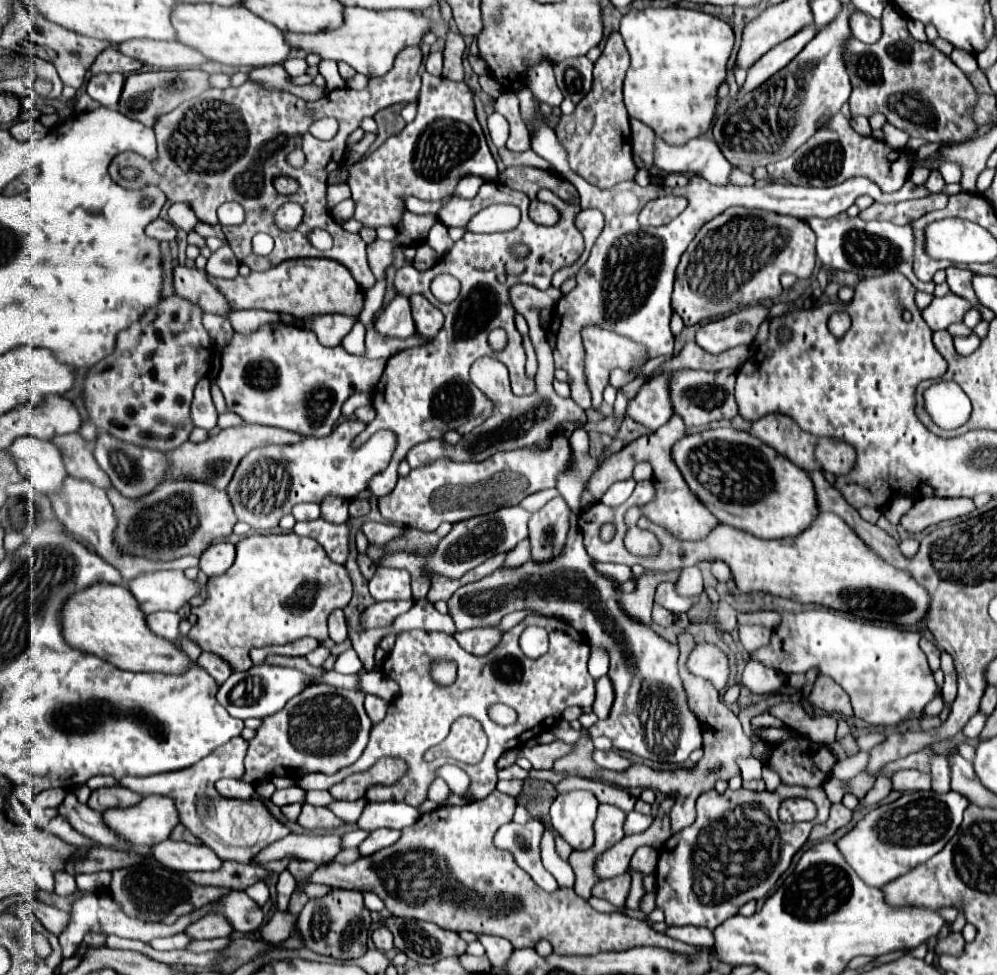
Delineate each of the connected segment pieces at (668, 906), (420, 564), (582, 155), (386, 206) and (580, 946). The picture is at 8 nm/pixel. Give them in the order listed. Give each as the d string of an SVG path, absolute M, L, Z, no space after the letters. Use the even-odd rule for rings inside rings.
M780 784L776 792L750 792L746 788L726 790L718 794L710 790L702 794L696 802L696 820L692 826L682 828L674 834L662 848L656 866L656 908L660 908L666 916L668 926L704 926L716 928L728 916L738 914L740 906L748 900L758 900L768 896L780 874L790 866L792 856L804 846L810 836L812 826L822 824L828 818L830 800L824 794L824 788L800 788ZM786 798L810 798L816 804L816 818L810 822L794 822L782 824L778 818L778 808Z
M520 506L512 508L500 508L488 516L476 516L470 520L462 520L452 524L452 530L438 542L436 550L428 556L420 556L414 552L394 552L384 554L378 562L378 566L388 568L402 568L410 572L412 578L412 594L414 598L426 598L426 592L430 590L430 578L432 574L446 576L446 578L462 578L468 570L480 566L484 560L498 552L510 552L520 540L528 536L528 518L530 512L526 512Z
M612 32L602 56L594 64L594 84L588 96L576 104L574 114L560 118L554 128L560 144L568 152L570 168L590 184L598 188L612 188L622 180L632 180L636 166L632 162L632 140L630 140L630 118L622 102L622 82L630 64L628 50L618 32Z
M424 72L414 122L410 122L400 134L388 138L370 156L350 166L348 186L352 190L352 200L356 202L354 218L366 228L396 228L406 210L406 196L440 200L452 194L458 180L468 174L484 180L498 178L496 162L476 118L472 90L466 82L452 82Z
M498 790L490 792L484 800L476 800L472 804L438 806L432 812L422 814L412 826L404 828L396 844L372 856L358 858L348 866L324 864L310 876L310 882L328 884L332 888L344 888L344 890L360 890L360 892L370 890L380 896L380 900L386 904L392 916L434 922L440 928L452 932L470 930L476 934L480 932L490 936L502 936L510 940L514 948L534 948L538 940L548 940L552 944L554 954L564 954L564 956L592 956L596 952L626 950L632 946L662 946L682 954L696 952L698 946L688 946L684 942L668 938L666 934L656 932L646 920L628 918L618 912L612 914L596 912L584 898L580 898L578 902L574 888L558 888L556 892L544 892L542 888L538 888L536 882L532 882L530 876L520 866L516 866L514 858L508 852L498 850L492 842L496 830L504 822L512 820L514 808L516 808L516 800Z

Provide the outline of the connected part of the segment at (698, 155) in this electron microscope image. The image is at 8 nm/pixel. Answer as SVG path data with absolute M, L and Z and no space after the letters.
M706 136L694 138L690 142L686 142L684 146L670 146L666 142L662 142L660 138L656 138L656 166L666 170L666 172L682 172L682 174L698 174L702 172L702 178L706 178L712 184L728 184L728 176L730 176L730 162L722 156L718 144Z

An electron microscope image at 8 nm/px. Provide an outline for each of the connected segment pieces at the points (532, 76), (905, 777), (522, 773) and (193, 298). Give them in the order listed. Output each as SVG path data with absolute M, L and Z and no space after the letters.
M540 60L540 64L534 64L528 70L526 86L532 90L532 94L538 102L546 102L550 106L560 106L560 102L564 100L560 88L556 86L556 80L554 80L552 62Z
M916 770L894 772L890 782L892 782L892 790L896 790L896 792L930 790L930 774L922 774L922 772L916 772Z
M512 764L512 766L508 766L508 768L498 770L498 778L500 778L500 780L526 780L526 778L528 778L528 770Z
M176 266L174 268L174 292L180 298L186 298L190 302L198 302L198 306L204 312L220 314L226 316L230 312L228 302L224 296L206 280L206 272L198 268L186 268L186 266Z

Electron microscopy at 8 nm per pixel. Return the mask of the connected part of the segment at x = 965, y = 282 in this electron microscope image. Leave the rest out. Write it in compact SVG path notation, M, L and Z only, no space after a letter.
M950 266L950 268L946 268L946 276L948 276L946 282L948 282L948 286L950 286L950 290L954 294L966 298L972 306L978 306L980 304L976 292L972 288L972 276L974 276L974 272L962 270L962 268L956 268L956 266Z

